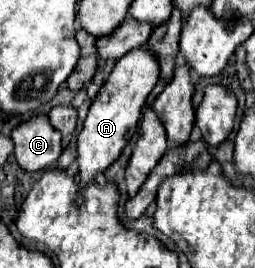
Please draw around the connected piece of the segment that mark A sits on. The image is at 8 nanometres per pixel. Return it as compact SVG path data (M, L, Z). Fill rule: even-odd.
M143 46L139 52L127 52L119 64L115 64L109 80L101 86L85 118L83 130L77 136L77 162L79 162L79 188L89 186L99 172L105 172L127 146L129 138L137 130L141 108L159 80L159 64L151 60L151 52Z

